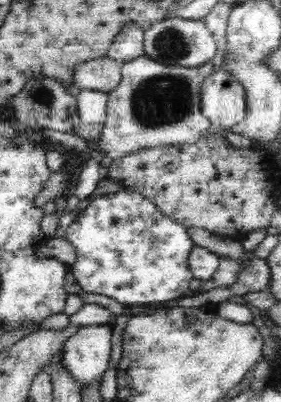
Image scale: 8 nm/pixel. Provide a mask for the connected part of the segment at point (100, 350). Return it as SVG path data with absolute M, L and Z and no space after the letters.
M104 324L82 326L65 342L65 364L82 386L102 380L110 363L112 334Z

